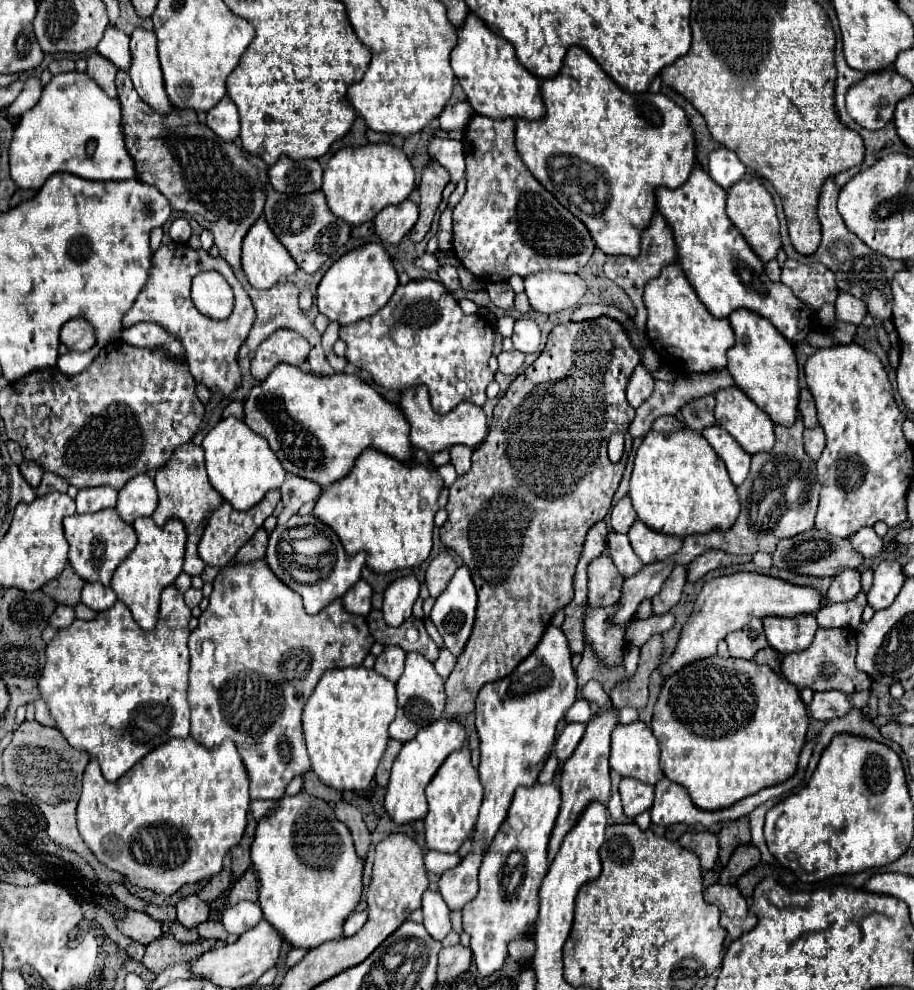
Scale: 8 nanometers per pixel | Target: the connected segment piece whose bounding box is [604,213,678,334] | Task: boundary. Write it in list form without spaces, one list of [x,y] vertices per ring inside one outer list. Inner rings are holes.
[[[656,213],[654,219],[652,219],[652,225],[644,231],[642,235],[642,253],[638,259],[630,259],[630,257],[608,257],[606,265],[604,265],[604,273],[608,279],[612,279],[614,283],[618,283],[632,299],[632,303],[636,305],[636,315],[634,317],[634,328],[638,333],[644,334],[646,329],[647,311],[644,307],[644,301],[642,301],[642,293],[644,293],[644,287],[650,279],[656,279],[660,275],[660,271],[670,265],[670,263],[676,263],[678,257],[676,257],[676,243],[674,243],[674,235],[672,235],[672,229],[670,225],[666,223],[666,219]]]

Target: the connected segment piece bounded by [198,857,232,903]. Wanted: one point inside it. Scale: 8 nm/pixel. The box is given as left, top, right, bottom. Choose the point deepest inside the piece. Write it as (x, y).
(219, 883)

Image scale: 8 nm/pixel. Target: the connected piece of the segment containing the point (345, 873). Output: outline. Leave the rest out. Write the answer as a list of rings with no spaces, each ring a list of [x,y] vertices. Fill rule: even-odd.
[[[300,791],[298,795],[284,795],[278,805],[258,821],[256,837],[252,843],[252,865],[260,879],[260,907],[264,919],[286,935],[292,947],[314,949],[326,941],[342,937],[342,923],[354,911],[362,897],[362,869],[364,861],[358,859],[348,827],[336,819],[332,807]]]

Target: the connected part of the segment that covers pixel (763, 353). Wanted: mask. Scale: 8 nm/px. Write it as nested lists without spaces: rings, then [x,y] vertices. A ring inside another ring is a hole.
[[[734,311],[730,315],[736,333],[736,345],[728,351],[728,371],[740,387],[770,419],[774,425],[790,427],[798,417],[798,363],[794,345],[764,317],[752,311]]]

